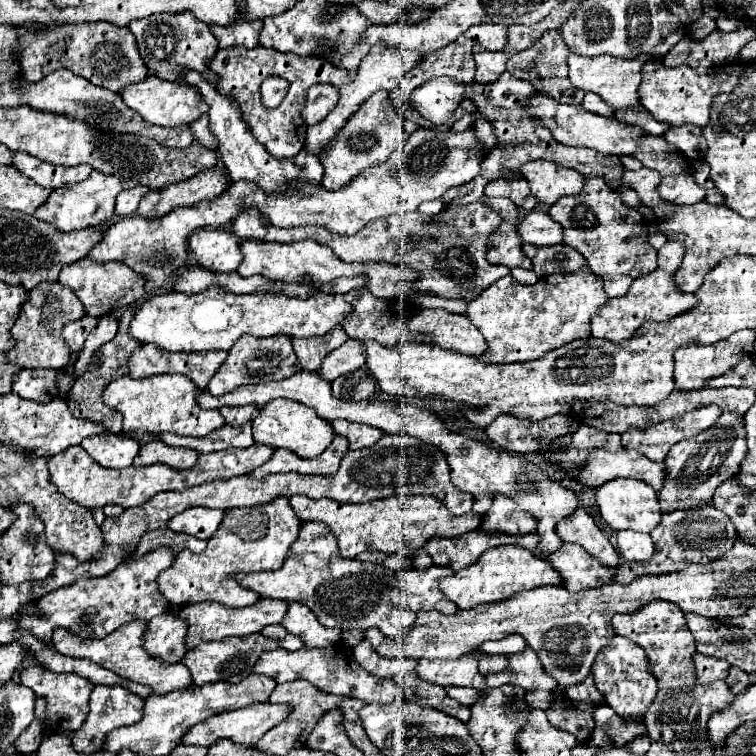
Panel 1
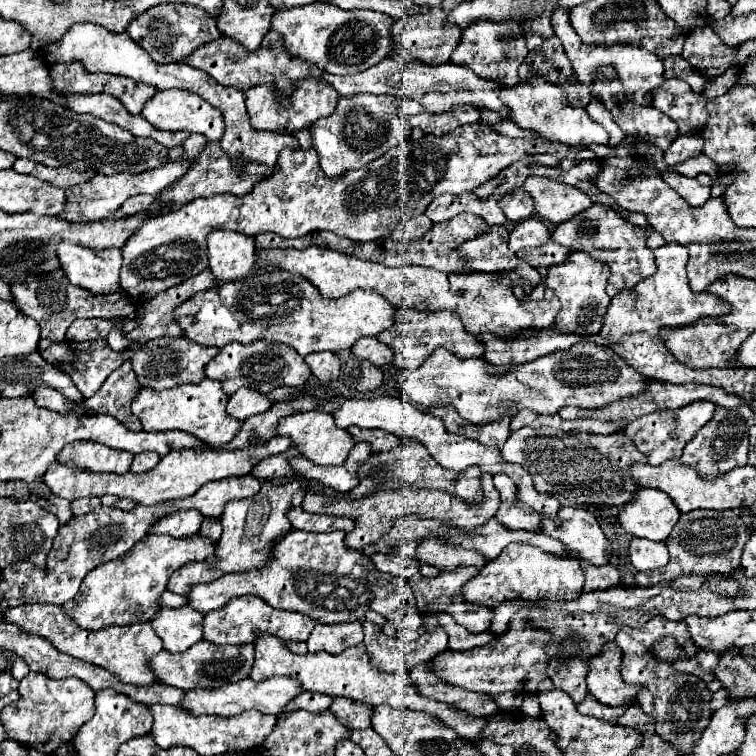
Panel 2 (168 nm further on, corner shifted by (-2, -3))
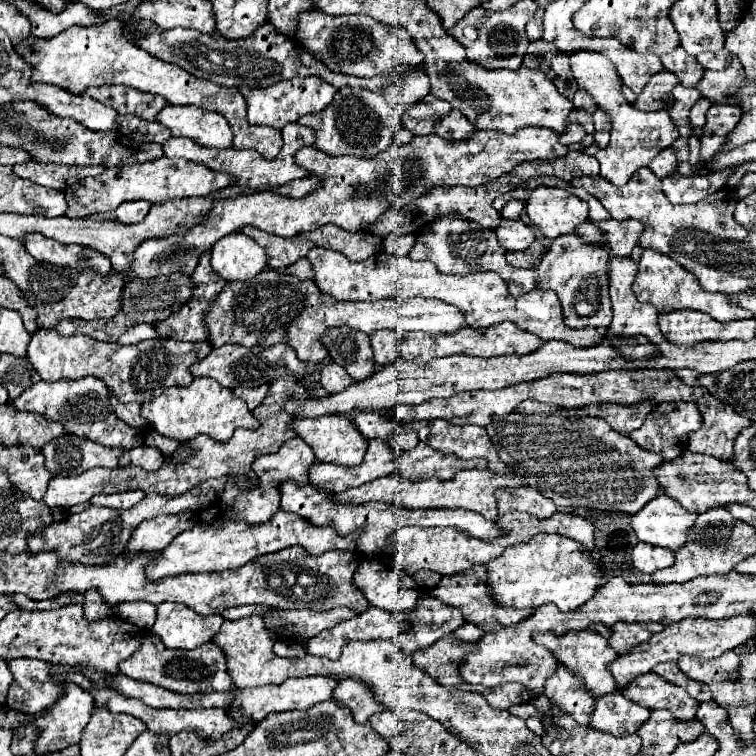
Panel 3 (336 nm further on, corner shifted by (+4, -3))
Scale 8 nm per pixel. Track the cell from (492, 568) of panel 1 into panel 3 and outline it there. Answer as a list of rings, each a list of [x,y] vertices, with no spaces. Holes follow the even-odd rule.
[[[536,536],[528,544],[510,546],[502,556],[492,560],[486,570],[490,596],[504,608],[536,608],[550,602],[568,612],[590,600],[600,586],[598,562],[594,558],[584,558],[580,554],[580,544],[566,536]]]

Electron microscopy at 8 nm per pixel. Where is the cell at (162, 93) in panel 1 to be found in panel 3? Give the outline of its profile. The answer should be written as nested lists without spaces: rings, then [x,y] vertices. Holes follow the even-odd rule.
[[[168,104],[158,112],[156,122],[166,126],[172,136],[184,136],[210,148],[230,148],[232,130],[226,118],[218,112],[208,112],[198,106]]]

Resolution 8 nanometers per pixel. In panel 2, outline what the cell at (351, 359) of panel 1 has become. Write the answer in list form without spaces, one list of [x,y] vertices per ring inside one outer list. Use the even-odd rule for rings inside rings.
[[[374,336],[360,338],[360,342],[356,342],[352,346],[352,354],[362,358],[362,360],[370,360],[372,364],[376,364],[380,368],[394,362],[392,350],[386,344],[382,344],[378,338],[374,338]]]

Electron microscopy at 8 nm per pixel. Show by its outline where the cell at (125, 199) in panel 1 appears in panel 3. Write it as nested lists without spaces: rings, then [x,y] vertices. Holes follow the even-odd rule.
[[[122,202],[122,206],[116,208],[116,220],[122,224],[140,222],[150,210],[150,202]]]

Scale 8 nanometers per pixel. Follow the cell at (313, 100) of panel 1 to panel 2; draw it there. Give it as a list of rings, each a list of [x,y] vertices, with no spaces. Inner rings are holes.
[[[304,78],[294,84],[294,92],[288,104],[284,104],[284,100],[278,100],[274,86],[254,86],[252,90],[246,92],[246,108],[248,108],[250,122],[256,130],[292,134],[300,128],[312,126],[312,122],[316,122],[318,118],[332,114],[338,98],[340,98],[338,92],[328,82],[322,82],[318,78]]]

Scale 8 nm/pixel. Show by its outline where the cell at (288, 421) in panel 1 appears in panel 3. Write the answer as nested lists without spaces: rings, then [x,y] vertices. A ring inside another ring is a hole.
[[[330,414],[330,416],[318,416],[318,418],[296,418],[296,420],[290,422],[290,428],[296,430],[296,434],[314,450],[314,456],[316,456],[318,462],[356,466],[364,458],[368,442],[352,426],[352,420],[348,416]]]

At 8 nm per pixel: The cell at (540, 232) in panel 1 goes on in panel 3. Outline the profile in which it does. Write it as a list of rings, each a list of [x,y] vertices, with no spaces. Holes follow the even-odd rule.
[[[502,220],[494,232],[506,250],[526,250],[536,240],[532,226],[524,224],[522,220]]]

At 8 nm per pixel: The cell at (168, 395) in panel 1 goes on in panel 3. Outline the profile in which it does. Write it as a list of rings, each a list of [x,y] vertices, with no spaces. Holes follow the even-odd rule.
[[[194,378],[190,386],[170,386],[148,404],[146,420],[166,438],[186,440],[196,434],[208,434],[216,442],[226,442],[236,428],[256,428],[258,422],[246,408],[242,398],[236,398],[230,388],[224,388],[214,378]]]

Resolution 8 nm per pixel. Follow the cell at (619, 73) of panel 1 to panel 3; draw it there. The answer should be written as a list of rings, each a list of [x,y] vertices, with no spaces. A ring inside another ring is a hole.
[[[600,38],[596,48],[600,48],[600,52],[616,64],[616,70],[618,70],[622,82],[634,94],[640,94],[644,90],[646,82],[650,82],[650,78],[656,72],[664,70],[658,56],[636,54],[628,46],[622,46],[622,42],[618,42],[618,38]]]

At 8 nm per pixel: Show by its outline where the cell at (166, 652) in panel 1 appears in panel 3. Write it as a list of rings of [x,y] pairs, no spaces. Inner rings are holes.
[[[164,602],[156,608],[158,614],[152,632],[170,650],[190,650],[212,640],[224,622],[218,614],[202,616],[184,604]]]

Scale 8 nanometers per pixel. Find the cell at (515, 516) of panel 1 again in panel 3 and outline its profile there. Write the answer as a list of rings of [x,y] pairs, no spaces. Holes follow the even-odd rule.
[[[532,486],[496,490],[496,502],[498,502],[498,516],[508,512],[528,512],[536,518],[550,518],[556,512],[554,502],[550,502]]]

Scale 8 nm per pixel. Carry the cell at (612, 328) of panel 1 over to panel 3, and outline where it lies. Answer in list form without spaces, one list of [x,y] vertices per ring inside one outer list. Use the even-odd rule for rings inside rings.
[[[646,248],[640,258],[638,276],[634,280],[634,294],[640,302],[654,304],[658,314],[666,314],[666,312],[674,312],[674,310],[698,310],[698,312],[706,312],[706,314],[714,316],[720,322],[744,320],[744,318],[752,316],[750,310],[738,306],[736,302],[730,302],[726,298],[726,294],[714,294],[714,292],[702,290],[698,286],[698,280],[688,270],[678,266],[678,262],[674,262],[666,254],[658,252],[658,250],[650,250],[650,248]]]

